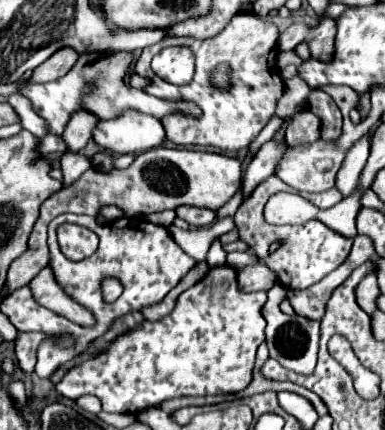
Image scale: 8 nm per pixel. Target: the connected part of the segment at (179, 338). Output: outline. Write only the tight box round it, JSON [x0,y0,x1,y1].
[56,265,266,413]

